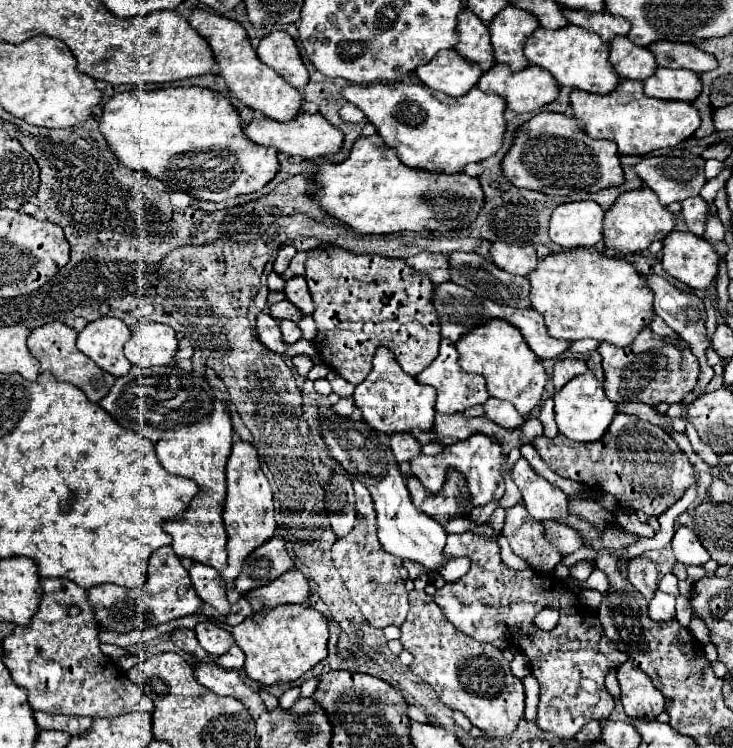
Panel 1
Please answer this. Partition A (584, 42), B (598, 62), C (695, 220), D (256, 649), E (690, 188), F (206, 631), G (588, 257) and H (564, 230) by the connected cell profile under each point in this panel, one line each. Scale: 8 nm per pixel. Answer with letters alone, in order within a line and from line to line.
A B
C
D
E
F
G
H

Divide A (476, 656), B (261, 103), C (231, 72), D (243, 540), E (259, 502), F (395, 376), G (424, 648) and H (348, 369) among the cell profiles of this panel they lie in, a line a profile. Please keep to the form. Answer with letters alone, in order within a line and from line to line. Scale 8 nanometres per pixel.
A G
B C
D E
F
H

